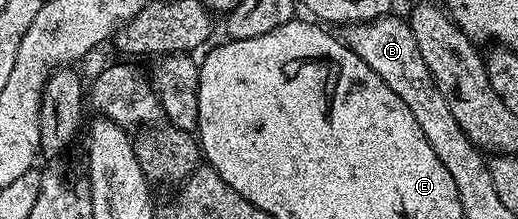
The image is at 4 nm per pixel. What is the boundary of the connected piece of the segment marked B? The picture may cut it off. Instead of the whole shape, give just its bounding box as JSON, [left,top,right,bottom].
[345,16,497,200]

